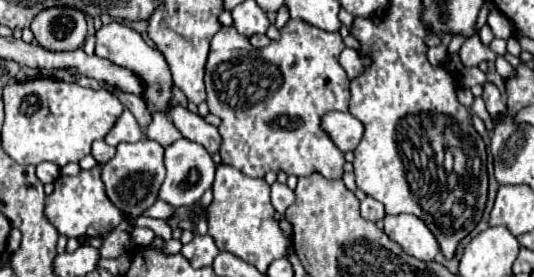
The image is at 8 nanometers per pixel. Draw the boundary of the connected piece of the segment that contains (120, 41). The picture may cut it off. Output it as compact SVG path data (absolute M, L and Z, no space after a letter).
M109 22L105 26L101 26L97 32L95 32L95 38L97 38L97 44L95 44L95 54L101 56L101 58L109 58L113 60L117 66L125 66L129 70L133 70L137 76L141 76L149 86L145 88L145 100L147 100L147 106L151 108L151 112L165 112L173 100L173 94L171 94L171 72L169 72L169 66L163 58L163 54L151 46L147 46L143 42L143 38L131 30L129 26L121 24L121 22Z

